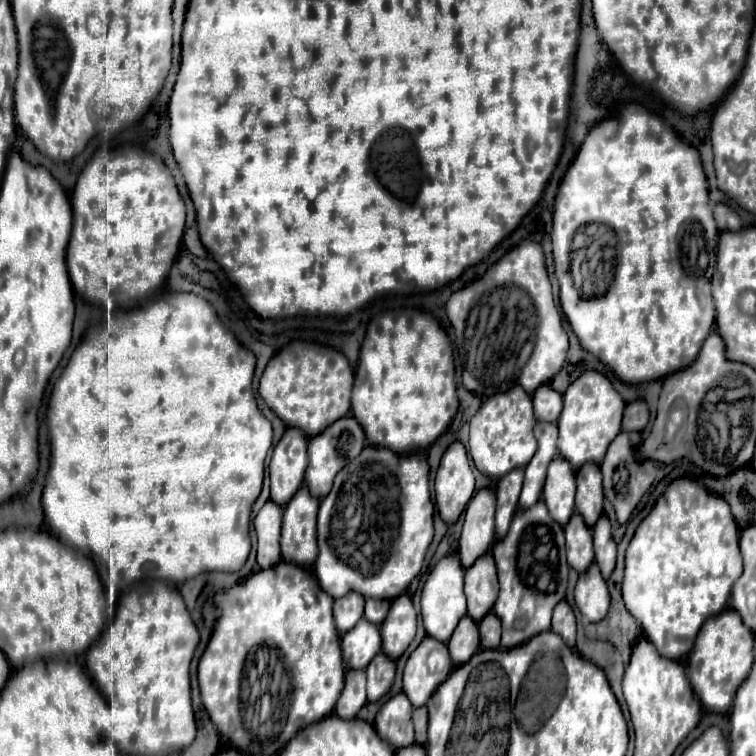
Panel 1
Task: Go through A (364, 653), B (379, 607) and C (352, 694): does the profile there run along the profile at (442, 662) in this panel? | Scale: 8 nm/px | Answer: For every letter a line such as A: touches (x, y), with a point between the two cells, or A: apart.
A: apart
B: apart
C: apart

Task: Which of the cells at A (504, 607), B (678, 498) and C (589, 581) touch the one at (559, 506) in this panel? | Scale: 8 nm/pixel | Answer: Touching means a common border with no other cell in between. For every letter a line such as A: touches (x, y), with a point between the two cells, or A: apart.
A: touches (550, 514)
B: apart
C: apart

